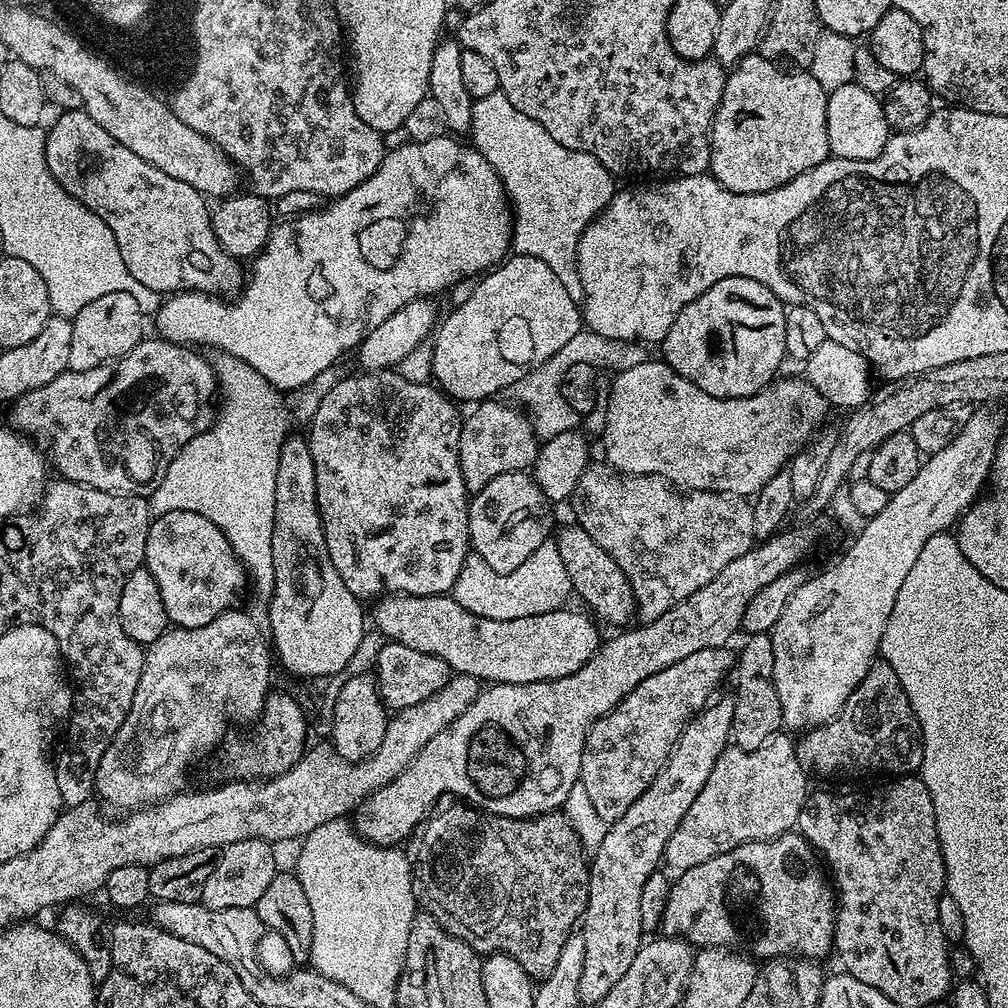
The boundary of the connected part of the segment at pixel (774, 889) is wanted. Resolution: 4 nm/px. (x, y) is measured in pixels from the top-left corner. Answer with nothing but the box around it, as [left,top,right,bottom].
[660,831,838,962]

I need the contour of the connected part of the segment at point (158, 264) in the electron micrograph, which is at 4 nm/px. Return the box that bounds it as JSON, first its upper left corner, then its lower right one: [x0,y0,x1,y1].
[46,110,241,298]

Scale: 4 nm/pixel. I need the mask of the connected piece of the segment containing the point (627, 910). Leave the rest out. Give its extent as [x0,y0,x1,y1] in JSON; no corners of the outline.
[578,698,735,1006]

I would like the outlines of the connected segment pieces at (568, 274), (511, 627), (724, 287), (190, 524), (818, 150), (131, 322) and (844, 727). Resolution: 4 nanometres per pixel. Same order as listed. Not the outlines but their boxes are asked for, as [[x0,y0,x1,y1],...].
[[471,90,613,302],[374,594,602,684],[662,276,786,398],[144,510,250,628],[708,54,829,192],[69,292,145,372],[795,662,924,778]]

